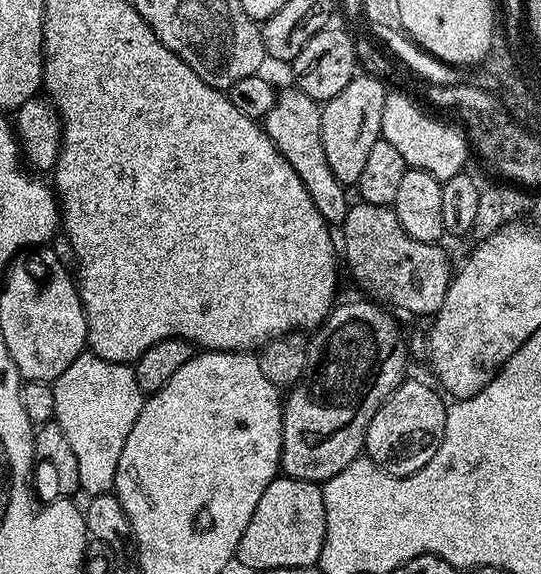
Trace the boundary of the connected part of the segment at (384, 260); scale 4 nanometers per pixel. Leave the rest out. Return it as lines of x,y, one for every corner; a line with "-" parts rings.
360,200
354,201
352,205
350,205
344,222
340,223
339,230
341,230
342,236
345,237
345,250
343,246
344,265
345,262
349,265
349,270
353,273
354,278
361,284
362,288
369,293
366,295
372,296
374,299
380,300
382,303
388,304
390,307
398,306
399,309
406,310
409,314
426,314
426,316
432,316
439,312
439,308
443,308
443,300
447,296
447,288
451,281
449,258
445,255
444,245
424,242
423,240
415,240
411,236
407,236
403,224
399,224
399,216
394,210
388,206
380,206
379,204
371,204
370,202
363,202

